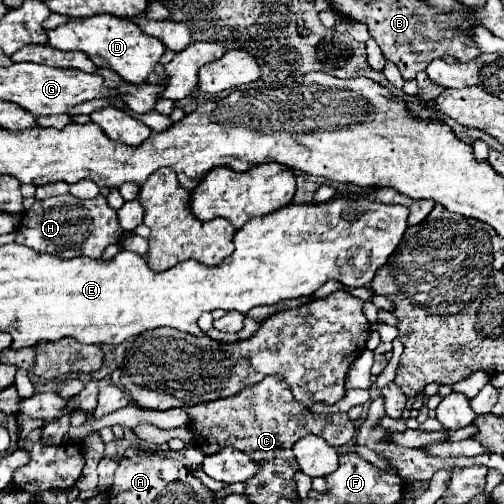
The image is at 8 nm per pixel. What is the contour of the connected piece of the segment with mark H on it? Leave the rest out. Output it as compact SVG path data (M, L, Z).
M73 194L51 196L43 202L35 200L35 204L21 216L17 228L17 244L25 244L41 254L53 254L63 260L87 256L101 258L103 250L109 244L117 244L123 228L117 222L117 212L107 204L105 196L97 196L91 200L75 198Z

